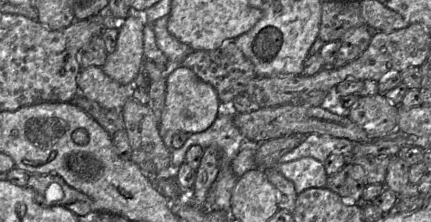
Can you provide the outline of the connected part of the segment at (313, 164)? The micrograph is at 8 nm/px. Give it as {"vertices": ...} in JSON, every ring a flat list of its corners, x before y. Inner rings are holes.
{"vertices":[[303,157,276,166,277,170,293,182,297,194,309,188,326,187,328,175,324,163,312,157]]}

